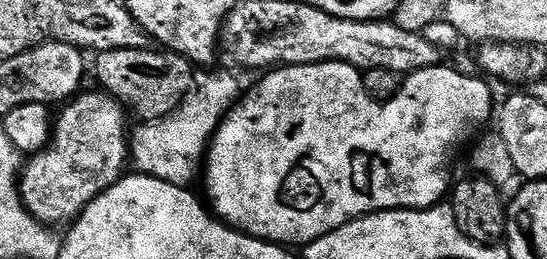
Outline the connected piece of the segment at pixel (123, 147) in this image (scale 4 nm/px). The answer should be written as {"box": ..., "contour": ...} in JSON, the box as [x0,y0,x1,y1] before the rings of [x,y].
{"box":[19,92,131,228],"contour":[[[104,92],[85,93],[78,93],[72,101],[60,107],[61,115],[59,113],[56,115],[53,136],[48,146],[32,155],[24,163],[19,175],[21,203],[25,205],[25,210],[30,216],[42,226],[58,228],[57,226],[64,227],[66,224],[76,222],[79,215],[87,208],[87,204],[95,200],[95,196],[107,192],[107,188],[111,188],[118,180],[125,177],[131,162],[129,152],[131,130],[128,125],[125,127],[125,118],[127,119],[125,107]]]}

